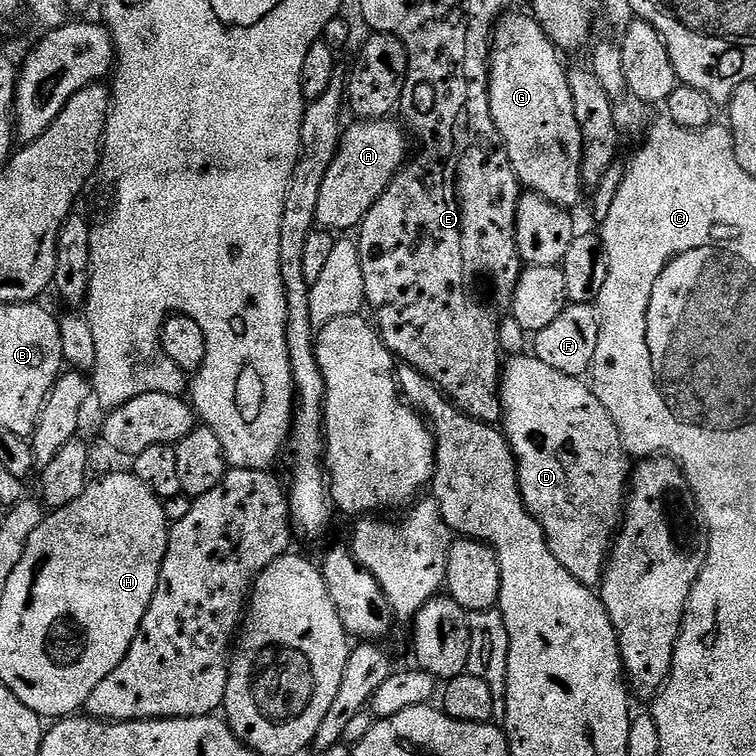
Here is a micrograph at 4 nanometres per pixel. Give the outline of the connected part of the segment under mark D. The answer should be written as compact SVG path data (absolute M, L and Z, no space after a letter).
M535 354L511 357L503 365L500 374L500 407L502 409L502 431L509 447L512 448L512 455L515 457L516 478L520 488L520 497L526 510L535 518L538 526L542 526L554 558L558 558L558 562L562 562L562 566L566 566L566 570L570 570L570 574L574 578L578 578L580 584L595 589L599 585L600 579L604 577L604 566L608 562L610 549L614 544L614 533L622 520L622 509L626 504L626 489L630 479L629 457L626 455L625 446L620 441L620 435L610 414L604 409L602 402L598 402L591 387L583 379L562 374L558 370L554 370L554 366L546 366L546 362L542 362Z

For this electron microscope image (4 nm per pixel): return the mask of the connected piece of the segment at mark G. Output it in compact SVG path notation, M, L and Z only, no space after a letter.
M508 14L495 25L494 39L490 44L488 66L488 97L490 114L494 118L500 143L510 158L516 179L525 189L537 192L563 208L572 208L584 192L581 178L581 156L584 144L574 112L573 94L570 93L568 74L558 55L559 49L544 33L531 15Z

